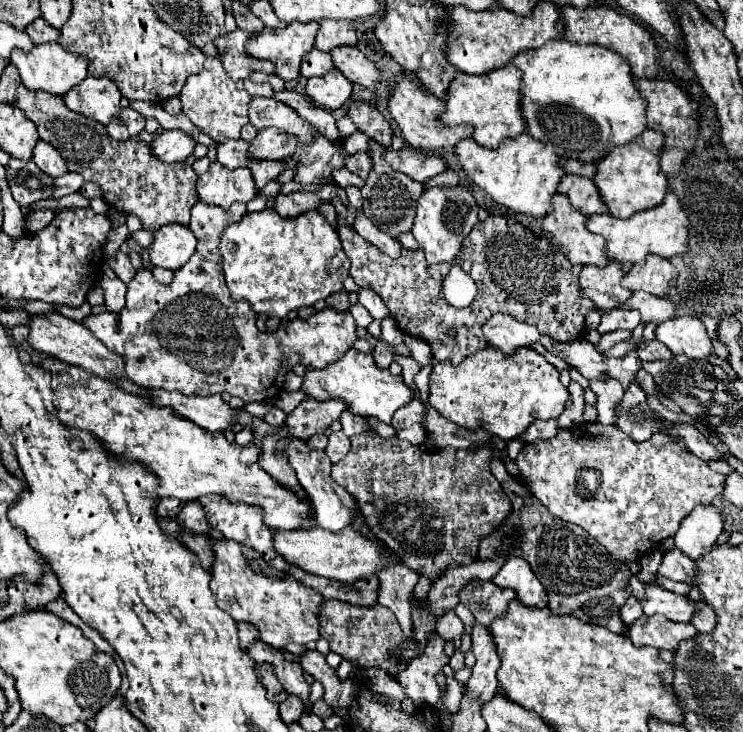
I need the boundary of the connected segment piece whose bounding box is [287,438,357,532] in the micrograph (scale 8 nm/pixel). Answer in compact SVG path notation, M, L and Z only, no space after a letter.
M293 438L287 444L287 454L289 454L289 464L297 472L301 488L305 488L305 494L309 496L317 526L333 532L343 530L345 526L353 526L353 510L357 506L355 498L331 478L331 460L325 456L325 450L313 450L305 444L305 440Z

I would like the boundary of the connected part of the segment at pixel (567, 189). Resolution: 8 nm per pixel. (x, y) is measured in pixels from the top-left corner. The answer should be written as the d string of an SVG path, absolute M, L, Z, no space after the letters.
M567 174L559 184L559 192L567 194L573 208L579 210L585 216L607 212L607 206L603 202L599 190L595 188L595 182L589 180L589 178Z

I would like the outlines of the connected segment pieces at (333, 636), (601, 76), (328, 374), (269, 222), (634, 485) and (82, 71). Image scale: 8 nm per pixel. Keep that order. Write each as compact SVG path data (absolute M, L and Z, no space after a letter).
M325 602L321 608L321 636L329 642L331 652L343 656L357 668L379 668L391 678L397 678L407 664L423 654L429 635L435 630L436 621L420 608L413 608L412 620L414 635L411 638L401 632L397 618L385 606L361 608L349 602Z
M553 40L541 50L527 50L515 56L513 64L523 72L521 82L521 110L527 122L527 134L549 144L561 158L575 158L581 162L597 162L615 146L633 142L647 128L647 104L639 94L631 64L625 56L593 44L573 44L567 40Z
M353 348L341 360L329 364L323 370L307 370L303 378L303 392L315 400L341 398L349 404L349 410L359 416L373 416L385 424L391 424L393 412L415 398L413 388L409 388L403 376L393 376L387 368L377 368L371 354L363 354Z
M273 208L261 212L249 212L241 222L229 226L221 236L225 282L233 300L247 300L257 314L285 318L291 310L301 306L313 306L317 300L325 300L333 292L343 290L343 280L349 276L349 258L341 248L337 230L317 212L303 212L295 218L281 218Z
M587 424L587 426L579 426L579 432L575 430L561 430L553 440L535 440L531 444L525 444L525 448L519 452L517 460L515 460L523 480L531 486L531 494L545 506L549 508L549 512L565 522L573 522L577 526L581 526L583 530L587 530L599 544L603 544L609 554L621 562L637 562L643 558L643 554L651 548L655 548L661 540L673 536L681 524L681 520L685 516L689 516L689 512L695 508L695 504L713 504L717 496L721 496L723 488L725 488L725 474L713 472L709 468L709 464L697 456L693 456L685 444L681 444L681 440L673 440L671 436L665 436L665 432L657 432L657 436L651 436L645 442L635 442L633 438L625 436L625 432L621 432L615 426L603 426L603 424Z
M37 44L33 46L33 52L21 52L13 50L9 56L11 64L19 68L21 80L29 90L45 90L57 96L67 94L73 86L77 86L81 80L87 78L87 60L83 56L73 56L71 52L65 52L61 44Z

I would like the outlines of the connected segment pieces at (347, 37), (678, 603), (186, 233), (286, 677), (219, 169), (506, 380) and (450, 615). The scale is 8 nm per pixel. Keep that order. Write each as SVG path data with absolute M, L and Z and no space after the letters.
M321 20L315 48L317 50L333 50L337 46L355 46L357 34L355 26L347 20Z
M631 576L629 580L631 588L633 588L633 596L637 596L637 600L643 606L645 614L663 614L665 618L673 620L673 622L691 622L691 618L695 616L695 604L687 598L687 596L677 596L669 590L663 590L657 584L641 584L637 580L637 576Z
M165 224L155 232L153 244L147 248L151 264L167 270L179 270L195 252L197 240L187 226Z
M281 660L277 666L273 666L273 672L277 676L277 680L281 682L283 690L287 694L293 694L297 698L301 698L301 702L305 704L305 710L311 712L313 710L313 702L309 700L309 684L305 682L303 678L303 670L297 662L287 662L287 660Z
M215 162L203 176L199 176L197 194L203 202L227 210L233 202L253 200L257 196L257 186L249 168L229 170Z
M489 346L485 350L479 350L471 356L467 356L457 366L453 366L449 362L433 364L431 394L429 394L427 402L433 404L433 408L443 418L455 422L457 426L479 428L479 422L483 422L487 432L491 432L503 440L513 440L513 438L519 438L527 430L527 426L537 418L539 420L559 418L559 414L565 408L567 398L569 398L569 392L559 382L559 370L555 366L551 366L539 352L535 352L533 348L519 348L513 354L503 354L501 350Z
M455 610L445 612L445 616L441 616L437 620L437 634L445 640L445 642L453 642L455 638L459 638L463 634L463 622L457 618Z

